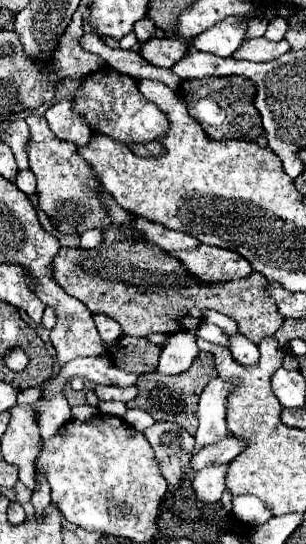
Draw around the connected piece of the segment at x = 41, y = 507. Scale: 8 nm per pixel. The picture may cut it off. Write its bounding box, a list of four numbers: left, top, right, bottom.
[31,475,51,519]

